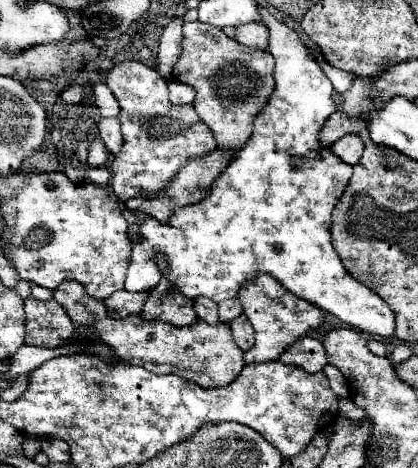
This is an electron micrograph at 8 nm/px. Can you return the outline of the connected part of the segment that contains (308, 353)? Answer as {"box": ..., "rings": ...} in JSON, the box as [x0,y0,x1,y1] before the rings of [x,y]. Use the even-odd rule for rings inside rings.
{"box":[279,335,327,373],"rings":[[[309,335],[299,337],[293,347],[285,349],[279,357],[283,365],[295,365],[305,369],[307,373],[317,373],[327,365],[327,355],[319,339],[313,339]]]}

